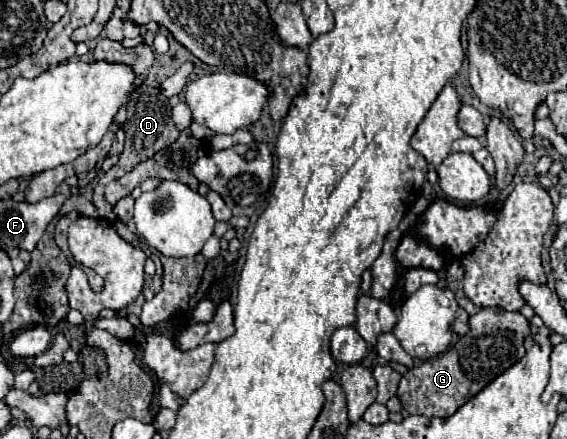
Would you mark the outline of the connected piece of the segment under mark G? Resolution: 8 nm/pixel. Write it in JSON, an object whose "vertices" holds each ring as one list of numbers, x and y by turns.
{"vertices":[[482,308,470,316,470,332,440,356,408,370,398,386,398,398,408,414,430,418,448,418,472,396,476,396,498,374,524,356,524,336,530,332,530,322,520,312]]}

